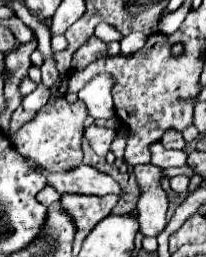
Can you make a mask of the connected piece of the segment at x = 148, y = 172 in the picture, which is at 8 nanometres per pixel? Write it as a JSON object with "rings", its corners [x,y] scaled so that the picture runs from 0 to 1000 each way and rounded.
{"rings":[[[655,642],[646,673],[684,728],[675,813],[675,899],[723,922],[762,922],[801,875],[811,829],[811,759],[782,735],[782,658],[752,642]]]}

